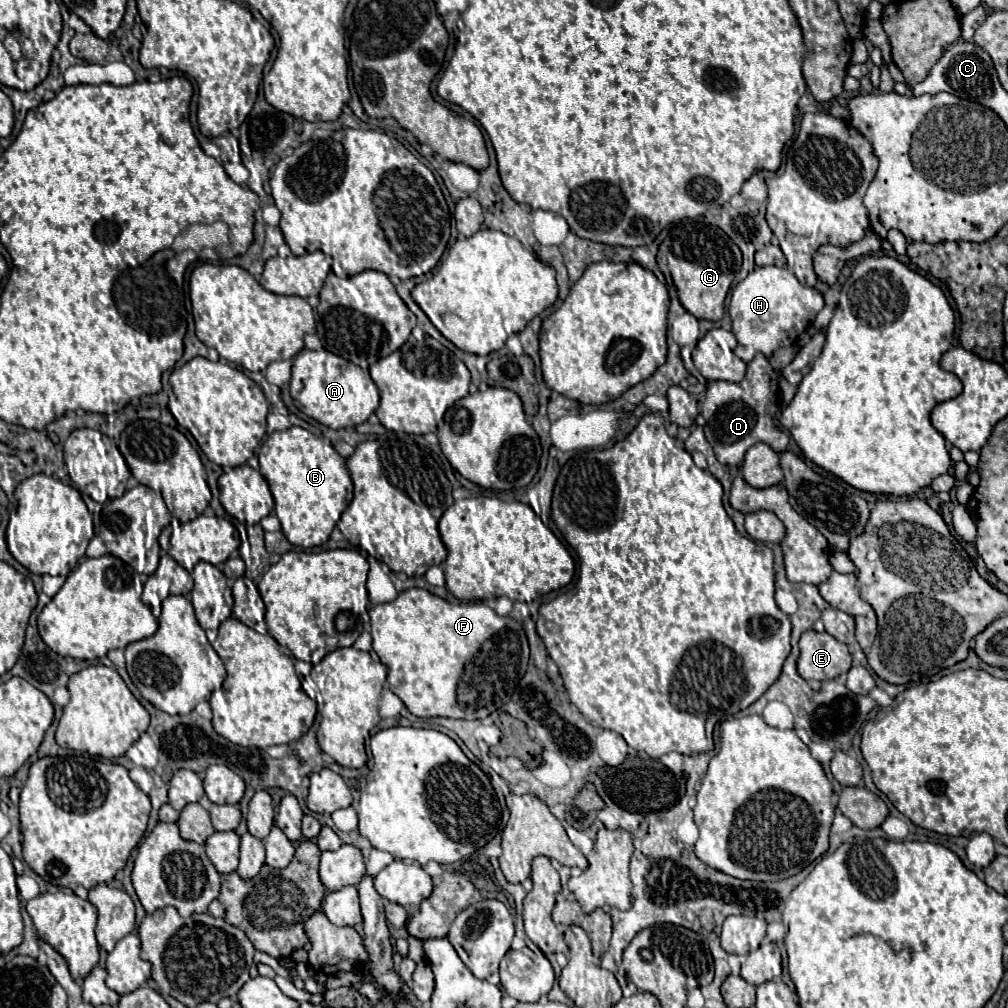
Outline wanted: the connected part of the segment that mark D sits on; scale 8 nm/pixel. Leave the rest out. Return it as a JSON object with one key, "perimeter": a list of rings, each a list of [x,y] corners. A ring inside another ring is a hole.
{"perimeter":[[[756,355],[748,363],[746,377],[740,383],[728,383],[728,381],[712,381],[708,383],[706,399],[702,403],[702,415],[706,419],[704,425],[704,435],[706,441],[712,445],[716,459],[726,465],[740,465],[744,459],[744,453],[756,445],[756,443],[766,443],[770,445],[776,453],[782,453],[788,447],[790,435],[782,433],[780,429],[774,427],[774,419],[768,413],[768,403],[772,401],[772,385],[776,383],[778,375],[774,373],[770,361],[766,355]]]}

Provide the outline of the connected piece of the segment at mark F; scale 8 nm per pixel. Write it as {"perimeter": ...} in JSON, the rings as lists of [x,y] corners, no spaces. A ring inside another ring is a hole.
{"perimeter":[[[414,587],[402,591],[392,603],[374,605],[368,613],[372,623],[372,647],[388,667],[390,689],[416,717],[480,719],[490,715],[508,703],[528,667],[528,641],[522,625],[512,617],[496,615],[482,601],[452,605],[426,589]]]}

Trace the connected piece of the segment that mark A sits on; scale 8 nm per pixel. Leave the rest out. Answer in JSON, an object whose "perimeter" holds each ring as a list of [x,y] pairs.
{"perimeter":[[[300,351],[292,365],[290,393],[294,405],[308,417],[330,429],[356,427],[364,423],[378,407],[378,387],[352,361],[332,355],[330,351]]]}

